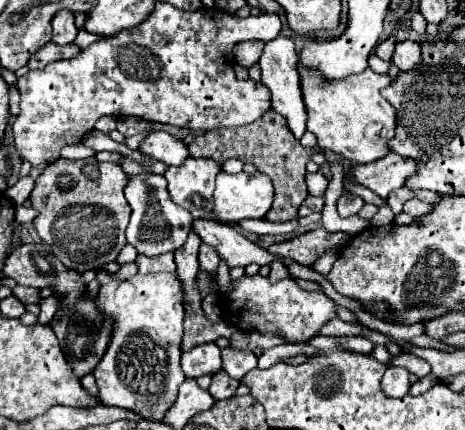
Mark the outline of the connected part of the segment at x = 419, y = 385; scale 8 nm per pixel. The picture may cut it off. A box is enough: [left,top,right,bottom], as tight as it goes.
[410,374,436,396]

